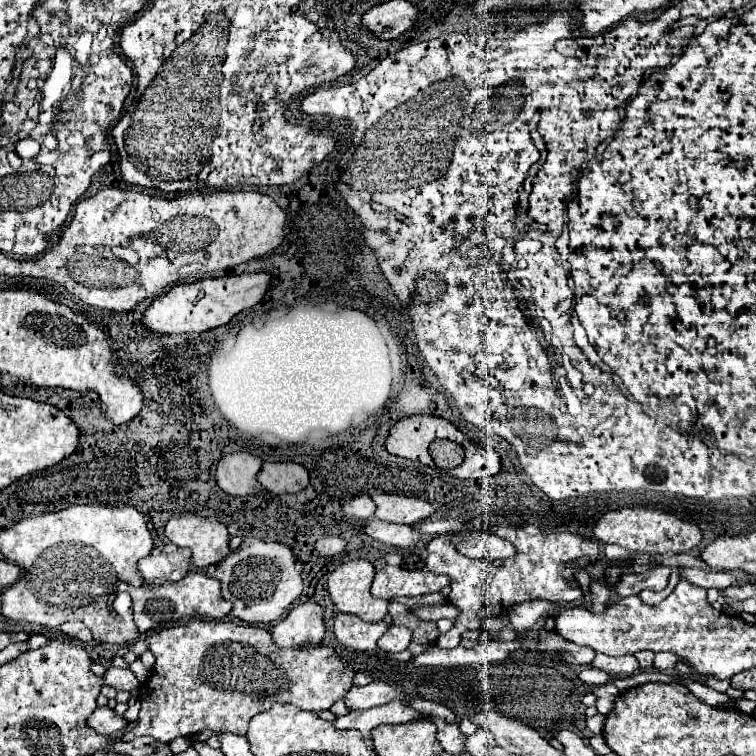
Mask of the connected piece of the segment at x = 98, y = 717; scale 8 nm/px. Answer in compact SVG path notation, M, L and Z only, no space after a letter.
M97 707L91 713L91 717L87 719L87 723L89 723L91 729L95 729L101 735L113 735L115 731L119 731L119 729L123 729L127 725L127 721L123 717L119 717L109 707Z

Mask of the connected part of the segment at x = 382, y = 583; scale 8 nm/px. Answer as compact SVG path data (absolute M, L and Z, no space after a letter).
M379 563L375 565L371 595L383 597L383 599L419 597L427 593L437 593L449 583L451 579L447 575L437 575L431 571L407 571L397 565Z

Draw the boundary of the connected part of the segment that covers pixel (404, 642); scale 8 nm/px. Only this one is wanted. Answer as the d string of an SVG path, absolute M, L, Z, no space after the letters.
M391 625L387 629L387 633L379 639L379 649L381 651L403 651L407 649L407 645L411 643L411 633L405 629L405 627L397 627L397 625Z

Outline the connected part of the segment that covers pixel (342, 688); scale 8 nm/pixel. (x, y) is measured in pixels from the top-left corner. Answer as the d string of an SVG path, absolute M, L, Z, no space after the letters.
M191 619L183 625L149 635L147 643L157 663L151 671L151 677L147 679L147 685L141 685L139 689L141 711L133 735L149 735L161 743L169 743L175 737L195 735L205 727L209 727L211 731L225 729L237 735L245 735L249 719L261 711L267 711L273 701L293 703L305 711L329 709L335 701L345 697L355 677L355 671L343 663L333 647L305 645L297 649L279 649L271 641L271 633L265 627L237 625L235 621Z

